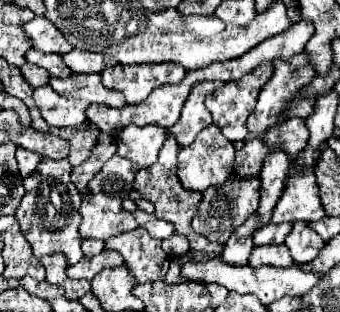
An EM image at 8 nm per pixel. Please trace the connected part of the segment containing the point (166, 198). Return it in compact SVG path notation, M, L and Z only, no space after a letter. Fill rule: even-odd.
M170 136L166 140L166 144L162 146L160 150L160 156L158 160L150 166L150 168L140 168L134 176L134 190L140 192L140 196L144 200L150 200L154 204L154 216L160 218L160 220L166 220L170 224L174 224L174 234L182 234L188 238L190 242L190 250L196 250L196 252L206 252L206 254L220 254L222 252L222 246L218 242L206 242L204 236L196 234L190 226L192 222L192 216L198 212L198 204L202 200L202 194L200 192L186 192L186 188L182 188L178 176L176 176L176 156L178 156L178 144L174 144L174 136Z

